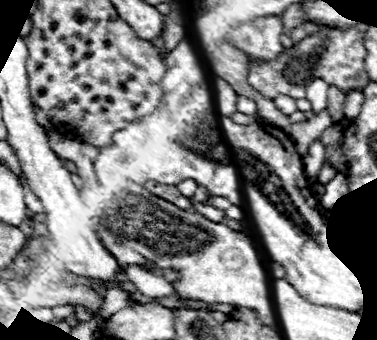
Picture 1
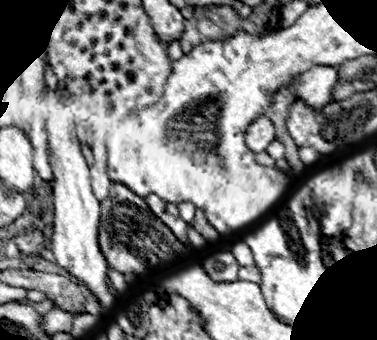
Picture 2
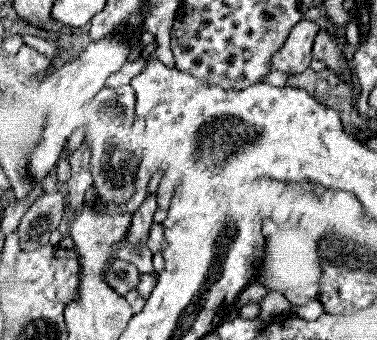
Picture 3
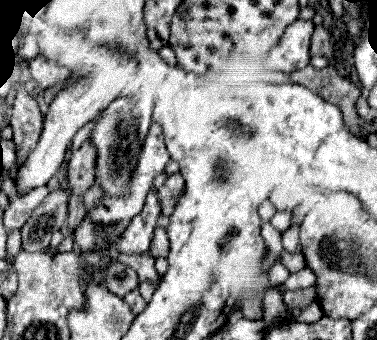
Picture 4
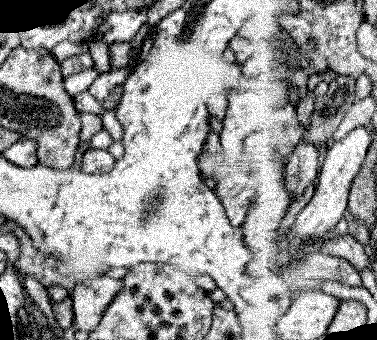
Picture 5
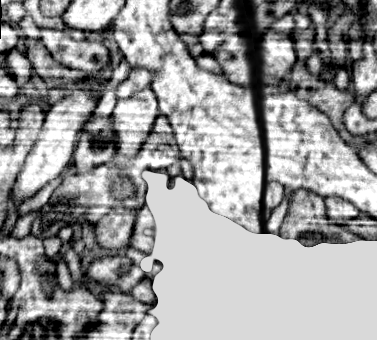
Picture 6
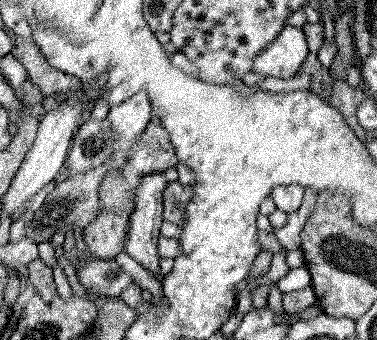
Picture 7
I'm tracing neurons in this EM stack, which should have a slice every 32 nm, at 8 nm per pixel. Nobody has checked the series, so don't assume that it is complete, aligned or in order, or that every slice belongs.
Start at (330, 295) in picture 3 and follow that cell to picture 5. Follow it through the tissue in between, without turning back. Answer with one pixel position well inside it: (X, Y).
(25, 95)

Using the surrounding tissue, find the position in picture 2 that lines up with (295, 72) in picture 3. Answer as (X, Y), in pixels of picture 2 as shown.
(180, 34)

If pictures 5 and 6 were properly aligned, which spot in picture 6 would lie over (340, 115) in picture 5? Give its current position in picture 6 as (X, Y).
(49, 203)

